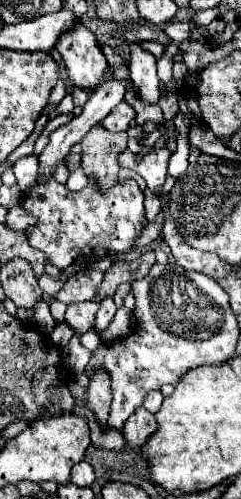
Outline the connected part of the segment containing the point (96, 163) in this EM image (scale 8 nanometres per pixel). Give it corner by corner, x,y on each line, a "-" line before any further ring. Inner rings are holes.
99,123
97,127
89,129
89,135
81,139
83,147
83,169
87,177
99,179
101,189
109,189
117,181
117,159
119,153
127,149
127,135
117,135
105,131

